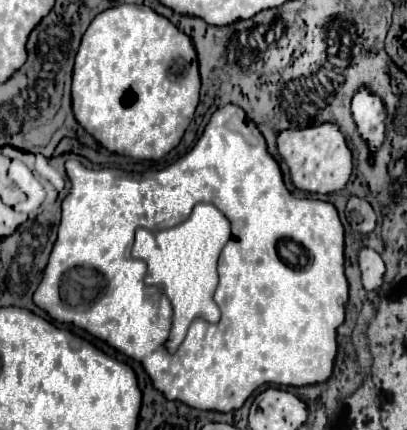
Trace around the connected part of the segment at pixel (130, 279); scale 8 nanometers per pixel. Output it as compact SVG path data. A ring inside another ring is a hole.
M237 105L219 107L211 115L203 135L197 139L197 143L191 147L191 151L187 151L181 159L177 159L175 163L171 163L171 165L167 165L163 169L143 171L143 177L147 181L141 181L141 173L127 173L127 171L111 169L111 167L107 167L107 169L87 169L81 161L75 161L75 159L69 159L65 163L65 167L67 167L67 175L69 175L73 187L71 187L69 195L63 201L63 219L59 223L57 241L55 241L55 247L51 251L49 263L45 267L43 281L39 283L39 287L35 291L35 303L41 309L45 309L55 321L73 323L73 325L89 331L91 335L99 337L101 341L109 343L113 349L125 353L127 357L141 361L145 371L149 373L153 385L169 401L179 399L181 403L185 403L189 407L195 407L195 409L225 411L227 413L227 411L239 409L247 401L247 397L257 387L261 387L263 383L277 383L277 385L287 385L287 387L303 387L303 385L323 383L323 381L327 381L331 377L333 361L335 361L335 353L337 353L337 339L335 339L337 337L337 327L345 321L345 305L347 305L347 297L349 297L349 285L347 285L347 279L345 279L345 273L343 273L343 225L339 221L339 215L337 215L337 209L335 209L333 203L319 201L319 199L307 199L307 197L303 197L303 199L293 197L293 193L285 187L279 163L267 151L267 143L265 143L261 131L257 129L257 125L251 119L247 119L247 115L245 115L245 111L241 107L237 107ZM197 203L215 205L231 223L231 239L229 239L229 243L225 245L225 249L221 251L221 257L219 257L219 287L215 291L215 303L221 309L221 319L219 319L219 323L209 323L209 321L197 317L189 327L187 339L179 345L179 349L175 353L171 353L163 345L167 341L169 329L171 329L171 315L173 315L171 303L169 303L169 299L163 295L163 291L159 287L145 285L143 277L145 277L147 265L145 265L145 261L133 259L131 247L133 247L137 227L145 227L145 229L169 229L169 227L175 227L175 225L183 223L191 215L191 209Z

